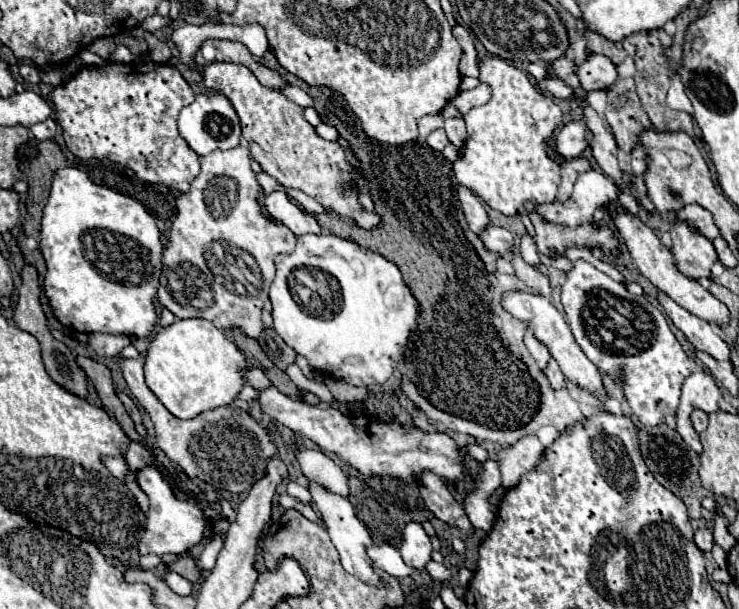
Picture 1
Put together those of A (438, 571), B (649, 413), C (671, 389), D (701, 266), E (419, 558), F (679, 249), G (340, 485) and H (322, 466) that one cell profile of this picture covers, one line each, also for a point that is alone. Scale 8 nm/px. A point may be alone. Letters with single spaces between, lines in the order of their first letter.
A
B C
D F
E
G H

